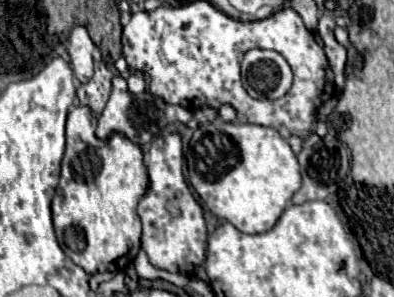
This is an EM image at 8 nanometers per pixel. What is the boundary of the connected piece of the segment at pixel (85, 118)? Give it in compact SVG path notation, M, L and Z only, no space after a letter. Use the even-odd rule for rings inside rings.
M79 105L69 111L65 128L65 152L61 162L63 165L63 161L67 161L67 169L75 169L75 165L71 165L71 159L89 146L93 147L95 129L93 121L97 119L89 107Z

